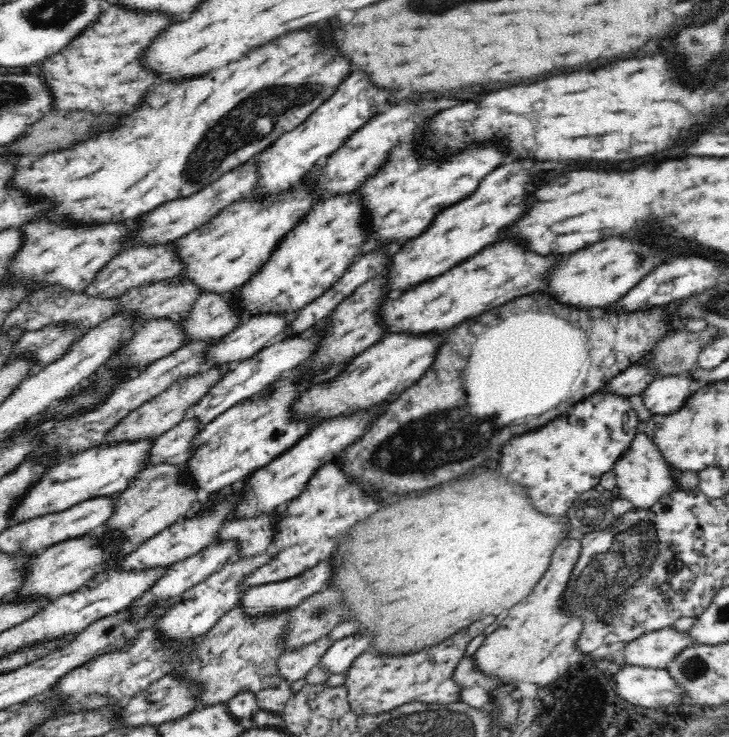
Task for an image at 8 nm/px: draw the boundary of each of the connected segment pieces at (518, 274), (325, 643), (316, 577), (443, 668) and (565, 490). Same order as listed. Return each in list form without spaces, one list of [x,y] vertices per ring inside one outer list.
[[[504,240],[494,246],[484,248],[476,256],[466,262],[450,268],[442,276],[436,276],[414,290],[407,290],[387,300],[381,308],[383,321],[388,332],[442,332],[448,330],[466,318],[478,316],[494,306],[500,306],[516,296],[530,294],[538,288],[544,288],[546,274],[552,270],[550,266],[558,264],[556,254],[540,256],[528,248],[528,244],[520,244],[514,240]]]
[[[324,636],[312,644],[288,650],[280,655],[278,668],[279,673],[292,683],[305,676],[321,662],[321,656],[333,645],[334,640]]]
[[[320,562],[316,568],[305,571],[301,576],[275,581],[274,583],[246,588],[240,605],[250,616],[262,616],[268,612],[291,610],[300,602],[320,592],[332,578],[332,564]]]
[[[486,616],[444,642],[440,641],[432,648],[426,647],[422,652],[416,651],[416,654],[400,654],[392,658],[384,655],[384,658],[374,658],[372,664],[372,654],[362,653],[345,672],[343,685],[347,688],[350,709],[356,714],[377,715],[407,703],[449,704],[460,701],[462,688],[454,676],[457,664],[465,657],[470,641],[482,635],[495,620],[496,616]]]
[[[598,391],[540,430],[512,438],[502,448],[500,474],[526,487],[540,512],[564,517],[576,497],[594,489],[601,476],[613,470],[638,434],[638,423],[629,397]]]

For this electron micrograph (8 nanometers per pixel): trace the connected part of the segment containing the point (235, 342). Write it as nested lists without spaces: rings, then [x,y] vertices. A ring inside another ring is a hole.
[[[270,312],[250,316],[207,350],[207,360],[212,360],[207,368],[226,367],[231,363],[235,365],[254,356],[287,333],[295,315],[290,312]]]

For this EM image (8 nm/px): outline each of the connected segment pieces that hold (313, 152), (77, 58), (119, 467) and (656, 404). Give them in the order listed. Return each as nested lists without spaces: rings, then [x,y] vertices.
[[[354,72],[352,76],[348,76],[348,80],[340,84],[338,92],[330,100],[326,100],[304,124],[285,132],[271,144],[272,146],[268,146],[253,159],[261,177],[257,194],[252,196],[280,192],[296,185],[296,182],[299,182],[302,176],[308,175],[317,164],[338,152],[351,134],[364,127],[364,124],[374,116],[372,108],[376,104],[388,104],[390,94],[392,94],[390,90],[376,88],[364,72]]]
[[[119,2],[108,6],[96,24],[42,64],[44,78],[56,98],[54,106],[60,110],[128,114],[158,80],[158,76],[146,68],[142,56],[154,38],[170,26],[170,16],[164,12],[130,12],[120,8]]]
[[[142,438],[124,442],[103,442],[60,460],[20,499],[13,510],[13,518],[18,522],[29,521],[50,512],[66,510],[83,500],[124,492],[135,476],[150,465],[149,458],[154,441],[155,438]]]
[[[690,374],[658,376],[641,392],[641,397],[653,415],[674,414],[696,392],[692,389],[696,383]]]

